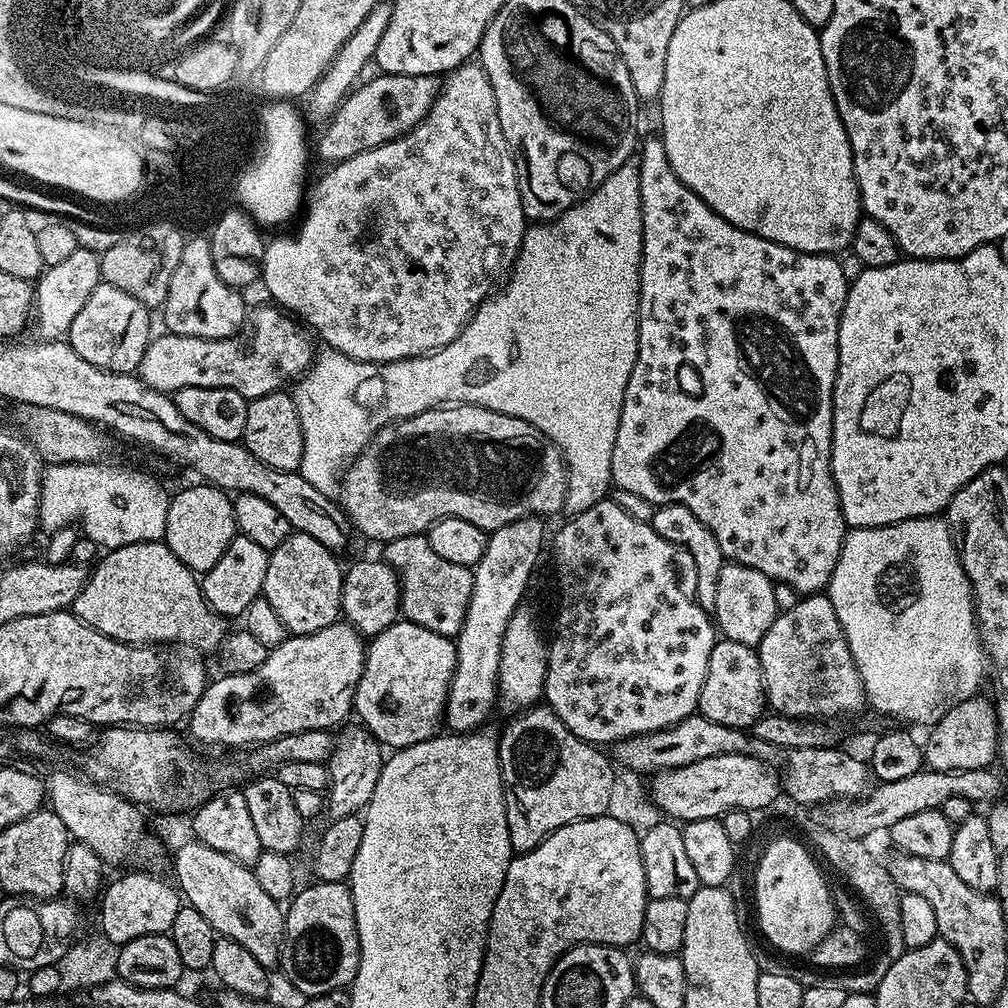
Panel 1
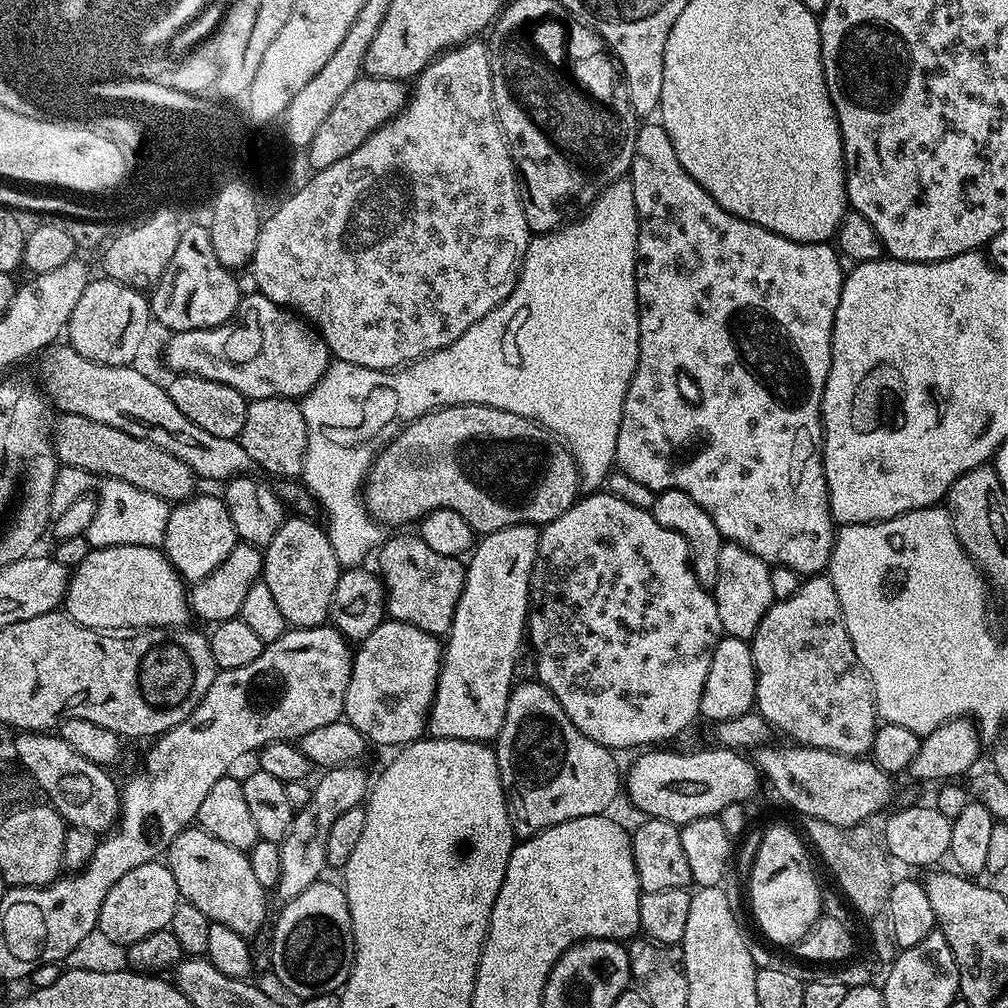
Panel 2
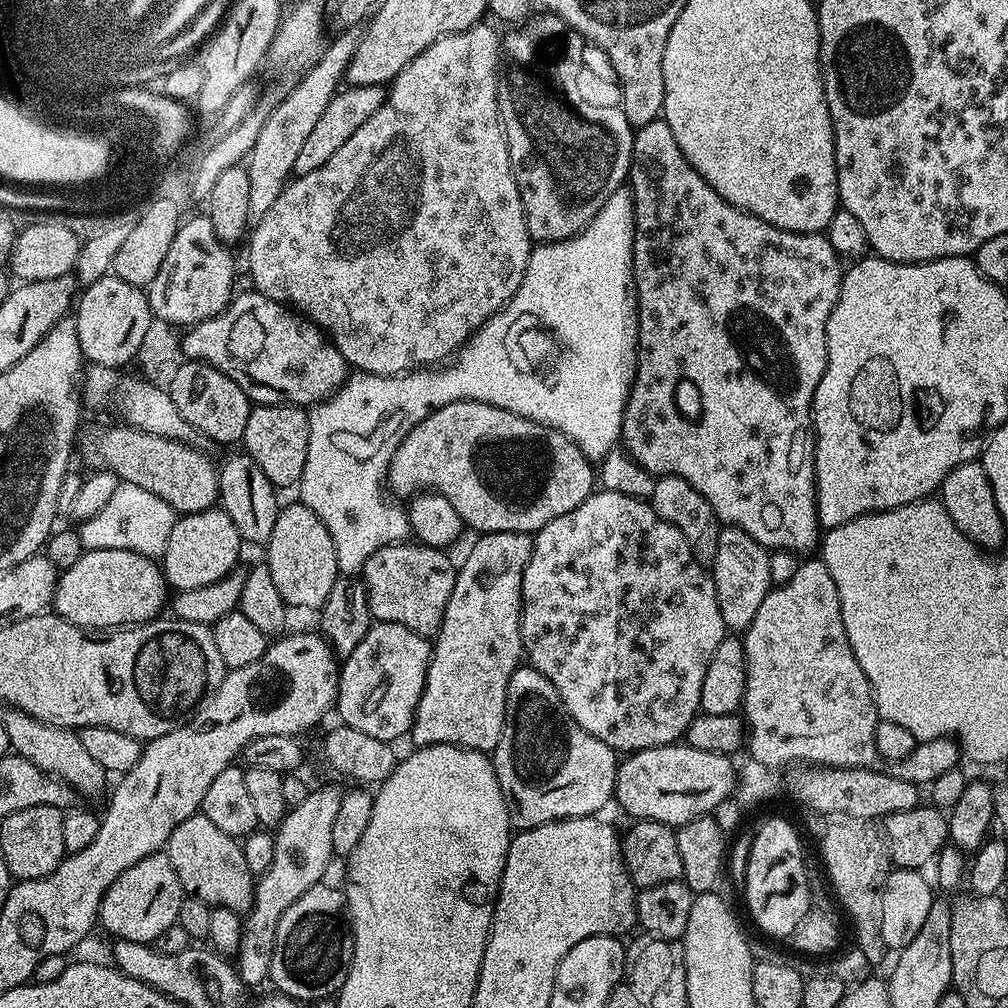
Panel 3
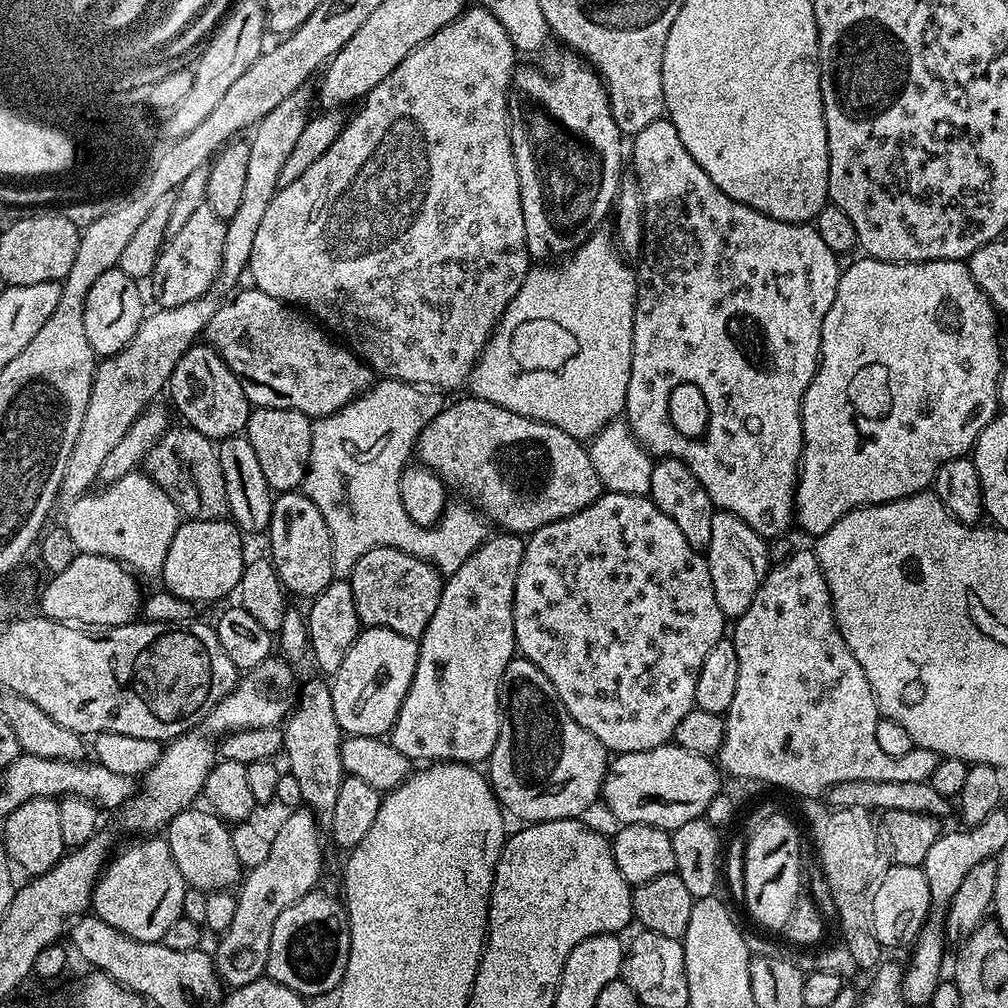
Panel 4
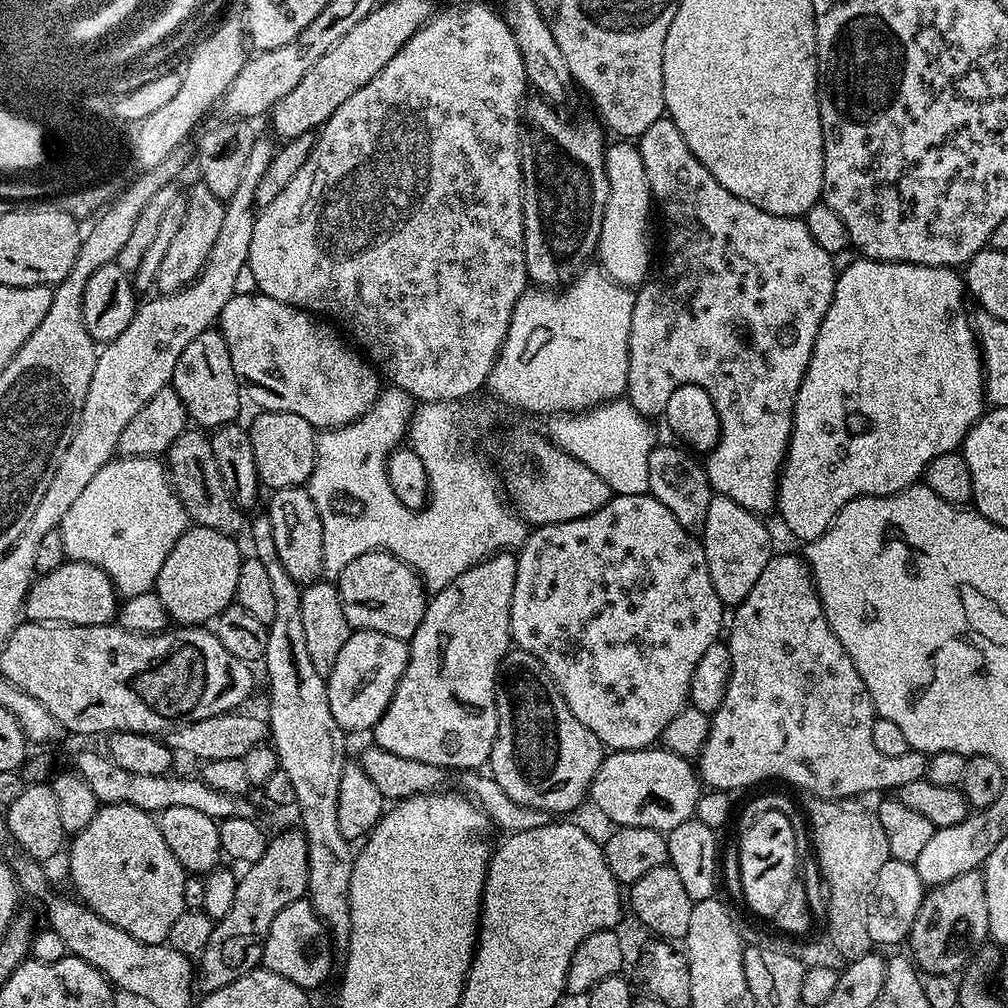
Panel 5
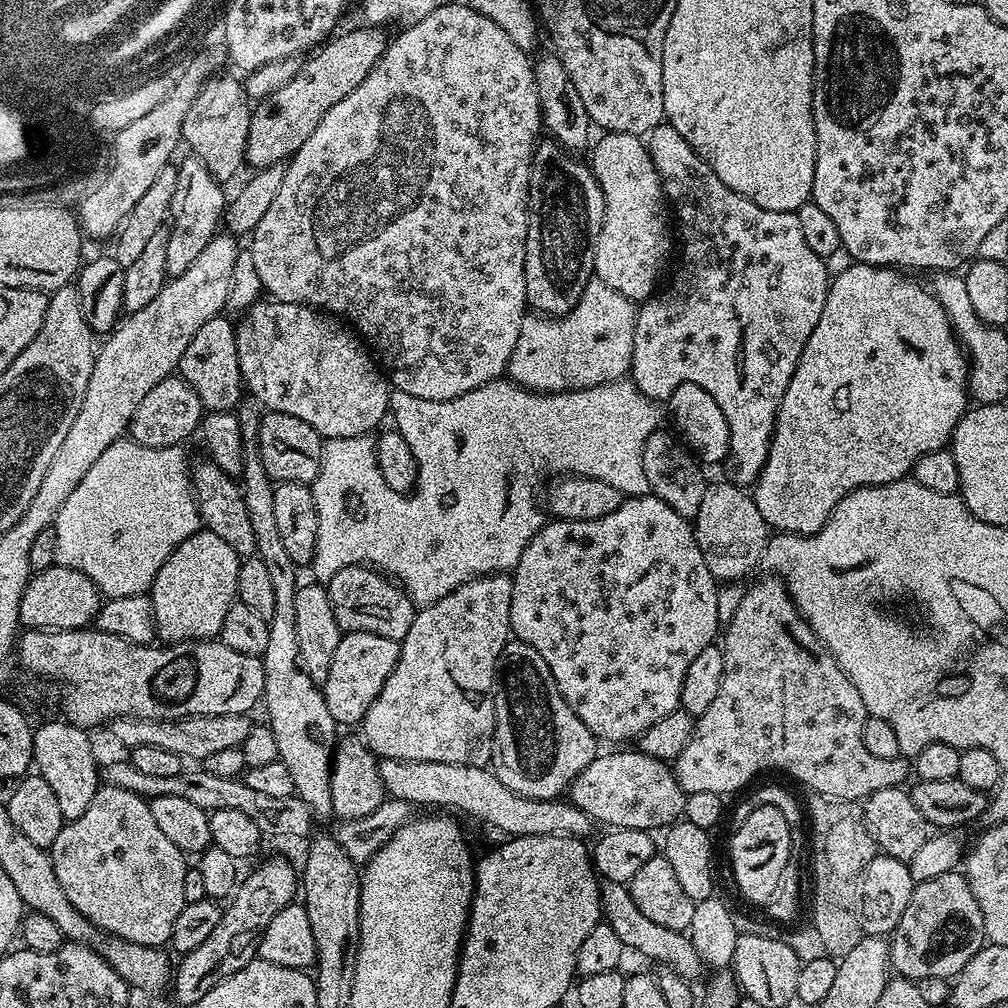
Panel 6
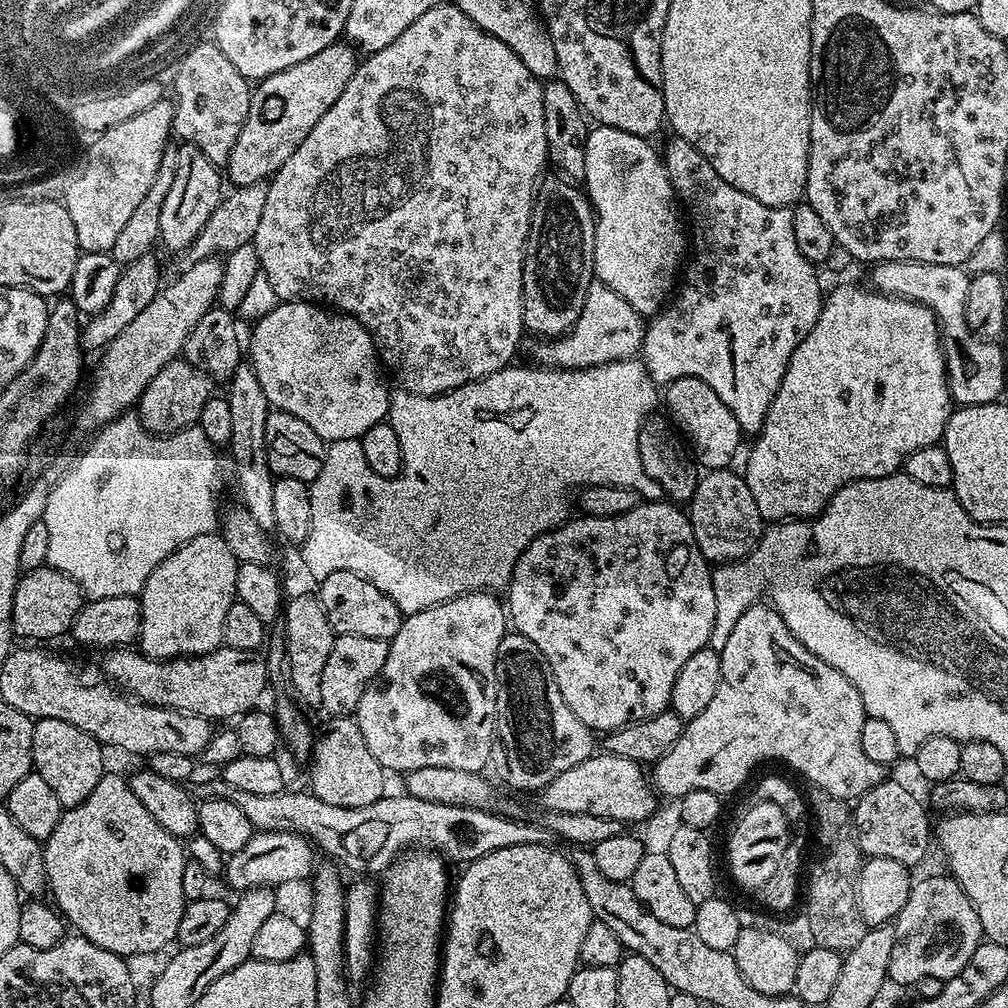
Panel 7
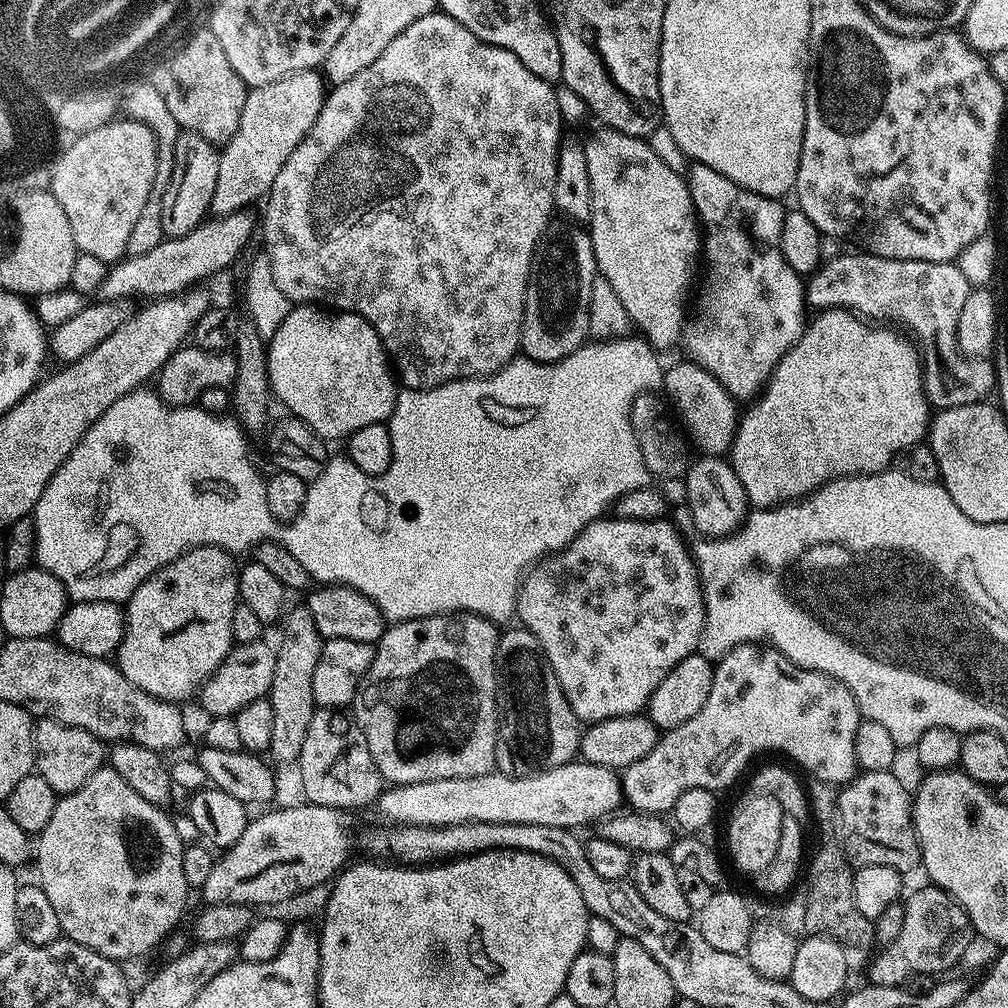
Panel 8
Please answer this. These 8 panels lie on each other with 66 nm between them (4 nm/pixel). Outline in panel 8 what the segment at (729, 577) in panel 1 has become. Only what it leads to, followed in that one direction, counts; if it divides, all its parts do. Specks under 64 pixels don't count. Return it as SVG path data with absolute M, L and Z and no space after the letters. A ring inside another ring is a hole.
M704 456L688 469L682 487L688 495L688 512L692 515L692 524L704 535L704 538L730 537L745 523L750 512L748 495L738 482L738 474L727 459L719 456Z

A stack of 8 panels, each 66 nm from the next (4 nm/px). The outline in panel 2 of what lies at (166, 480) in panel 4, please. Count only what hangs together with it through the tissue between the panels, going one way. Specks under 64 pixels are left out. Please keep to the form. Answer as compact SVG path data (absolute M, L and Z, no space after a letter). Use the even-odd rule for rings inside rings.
M73 412L57 419L54 443L56 459L63 467L65 464L80 472L93 472L99 478L121 480L169 502L189 499L197 491L198 477L186 462L182 462L182 458L174 458L174 454L166 454L166 450L142 438L134 438L122 430L114 430L114 426L82 418Z

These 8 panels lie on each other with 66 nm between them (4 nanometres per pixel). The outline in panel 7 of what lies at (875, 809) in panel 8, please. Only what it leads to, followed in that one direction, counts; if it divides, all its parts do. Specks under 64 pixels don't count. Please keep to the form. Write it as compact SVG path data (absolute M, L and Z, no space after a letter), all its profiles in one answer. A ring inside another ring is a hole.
M885 778L874 790L866 790L866 794L859 796L854 804L852 824L861 853L865 857L894 858L894 862L902 862L909 870L922 863L928 843L933 843L934 828L931 823L928 825L929 809L925 801L921 797L920 800L906 785L892 778Z

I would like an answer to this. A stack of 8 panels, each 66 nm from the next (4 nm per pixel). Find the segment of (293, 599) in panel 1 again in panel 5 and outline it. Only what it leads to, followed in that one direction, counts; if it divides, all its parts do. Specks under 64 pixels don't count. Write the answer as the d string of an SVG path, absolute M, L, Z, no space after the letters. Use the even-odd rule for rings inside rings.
M307 487L278 488L271 493L268 500L266 514L270 518L270 526L274 526L274 546L278 546L278 558L282 566L286 566L286 574L294 578L294 582L301 586L315 584L321 579L324 567L322 566L322 518L320 505L314 502L311 491Z

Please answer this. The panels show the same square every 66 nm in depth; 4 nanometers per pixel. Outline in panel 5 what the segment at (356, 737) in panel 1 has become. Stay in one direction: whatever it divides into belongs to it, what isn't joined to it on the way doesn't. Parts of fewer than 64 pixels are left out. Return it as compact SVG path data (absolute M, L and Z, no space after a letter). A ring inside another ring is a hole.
M296 830L296 832L284 832L281 836L273 835L268 841L266 846L266 854L262 854L262 858L258 858L258 862L247 865L243 869L243 874L237 879L237 889L234 890L234 902L229 912L221 920L215 921L212 933L210 934L210 942L206 942L203 952L200 953L198 957L198 988L201 993L207 994L218 990L222 986L230 986L230 982L234 982L238 978L242 978L246 974L250 974L255 968L261 967L264 958L264 940L268 936L268 931L270 930L270 922L274 922L274 918L278 918L278 914L282 910L286 910L286 906L290 906L290 902L295 900L305 899L306 893L308 891L308 844L304 841L303 831Z

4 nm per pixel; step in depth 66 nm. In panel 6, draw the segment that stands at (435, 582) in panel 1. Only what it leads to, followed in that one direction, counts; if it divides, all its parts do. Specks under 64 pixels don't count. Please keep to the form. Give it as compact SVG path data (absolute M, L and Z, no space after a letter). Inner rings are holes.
M351 564L342 570L338 570L338 574L334 574L334 578L330 578L326 582L326 587L330 598L330 606L334 610L334 618L338 622L341 633L369 632L370 634L382 634L382 638L402 641L406 638L418 611L416 605L408 597L407 592L397 581L364 564Z

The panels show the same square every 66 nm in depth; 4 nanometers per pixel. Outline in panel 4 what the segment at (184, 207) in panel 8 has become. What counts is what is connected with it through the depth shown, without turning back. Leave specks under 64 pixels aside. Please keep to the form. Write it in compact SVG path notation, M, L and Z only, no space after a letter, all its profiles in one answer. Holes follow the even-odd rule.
M207 203L198 206L180 233L167 237L160 250L160 257L150 277L157 305L160 308L186 306L186 302L209 295L216 288L216 279L220 277L222 246L226 246L226 222L218 218L218 214L214 214Z

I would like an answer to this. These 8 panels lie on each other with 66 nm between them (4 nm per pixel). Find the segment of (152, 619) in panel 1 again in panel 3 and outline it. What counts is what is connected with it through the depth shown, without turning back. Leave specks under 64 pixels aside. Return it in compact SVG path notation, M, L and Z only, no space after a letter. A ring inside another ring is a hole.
M92 546L84 551L78 562L74 562L74 566L70 566L70 570L59 573L51 607L55 615L77 624L79 628L115 630L157 619L163 608L165 611L169 596L170 585L164 579L161 565L153 557L134 550Z

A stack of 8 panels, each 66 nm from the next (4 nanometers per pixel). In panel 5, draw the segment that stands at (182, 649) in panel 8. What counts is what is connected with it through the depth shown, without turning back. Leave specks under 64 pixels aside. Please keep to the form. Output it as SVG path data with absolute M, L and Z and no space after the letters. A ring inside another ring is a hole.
M190 526L180 535L178 542L174 542L174 550L170 550L166 562L162 562L162 570L158 570L154 589L162 606L168 611L169 621L180 626L204 626L215 621L220 612L226 610L229 604L235 601L238 570L242 559L242 553L236 542L233 537L222 534L218 530L195 526Z

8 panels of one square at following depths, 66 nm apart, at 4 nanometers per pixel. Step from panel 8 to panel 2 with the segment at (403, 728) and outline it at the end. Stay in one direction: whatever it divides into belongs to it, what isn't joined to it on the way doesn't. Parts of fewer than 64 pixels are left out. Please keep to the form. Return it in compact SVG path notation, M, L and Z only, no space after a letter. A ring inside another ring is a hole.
M515 524L506 526L502 530L481 535L478 543L473 547L470 553L470 559L467 561L466 571L464 573L464 589L462 598L458 598L458 606L454 610L454 622L450 630L446 633L446 643L442 648L442 659L440 661L440 677L436 683L436 693L432 699L432 711L428 714L428 726L426 729L429 737L437 740L478 740L481 742L495 741L502 730L502 722L506 718L506 706L508 699L514 687L512 675L516 672L516 659L520 656L520 643L523 645L526 640L526 625L528 622L528 610L530 607L530 593L532 591L532 571L534 562L538 554L538 538L540 537L540 528L534 524Z

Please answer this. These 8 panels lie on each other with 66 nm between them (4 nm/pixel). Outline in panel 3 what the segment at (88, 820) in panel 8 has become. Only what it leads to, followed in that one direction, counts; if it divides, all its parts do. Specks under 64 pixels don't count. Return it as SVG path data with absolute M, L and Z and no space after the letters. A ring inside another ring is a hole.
M158 851L142 858L142 862L134 862L130 870L123 872L108 887L100 903L98 924L116 940L151 945L162 934L162 930L179 921L184 899L186 893L178 882L178 874L174 874L174 866L170 866L163 851Z

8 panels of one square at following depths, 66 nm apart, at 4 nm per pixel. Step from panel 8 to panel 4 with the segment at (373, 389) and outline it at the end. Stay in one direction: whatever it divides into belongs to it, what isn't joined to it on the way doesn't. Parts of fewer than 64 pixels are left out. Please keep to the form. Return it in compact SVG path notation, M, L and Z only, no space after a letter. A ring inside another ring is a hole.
M255 287L237 291L221 303L214 318L210 318L206 340L224 359L226 366L230 366L232 373L240 377L244 391L248 393L249 405L257 408L289 408L310 418L329 416L368 391L374 380L372 369L355 352L337 343L315 319Z

